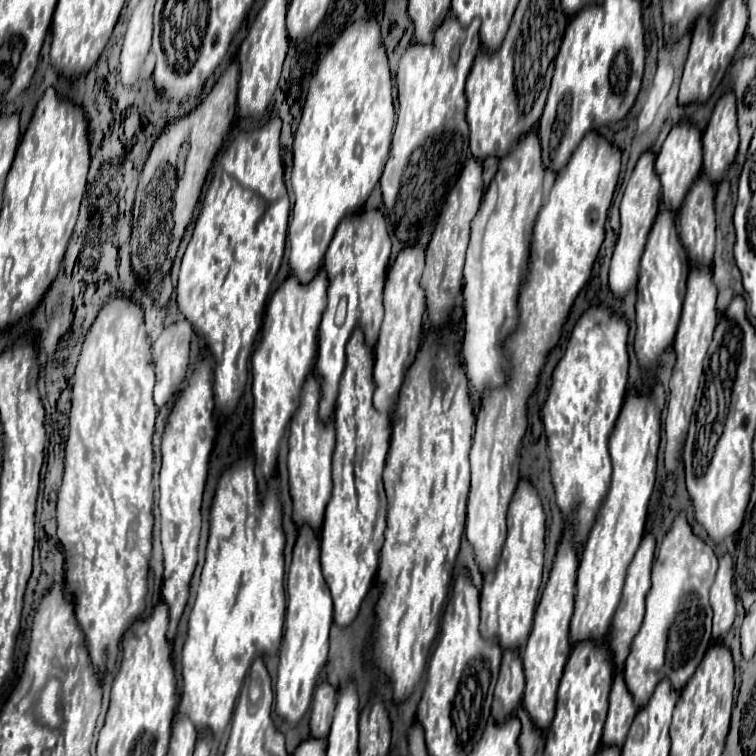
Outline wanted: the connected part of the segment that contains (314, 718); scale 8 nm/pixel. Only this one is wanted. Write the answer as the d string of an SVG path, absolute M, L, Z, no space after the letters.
M329 683L317 685L313 695L313 705L311 705L311 717L309 717L311 737L327 739L333 721L335 703L337 703L337 689Z

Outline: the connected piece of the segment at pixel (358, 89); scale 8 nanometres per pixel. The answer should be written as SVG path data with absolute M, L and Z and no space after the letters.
M359 19L353 25L349 25L333 43L329 53L319 59L317 73L309 85L303 117L295 131L293 175L291 175L291 183L295 191L295 207L293 207L293 217L289 221L289 243L291 243L289 265L293 275L301 283L309 283L317 275L317 271L321 269L323 255L329 247L329 241L339 221L349 213L357 213L365 205L377 181L381 179L385 161L389 157L393 125L395 125L395 107L391 95L391 75L389 75L387 55L381 47L379 25L377 21Z

